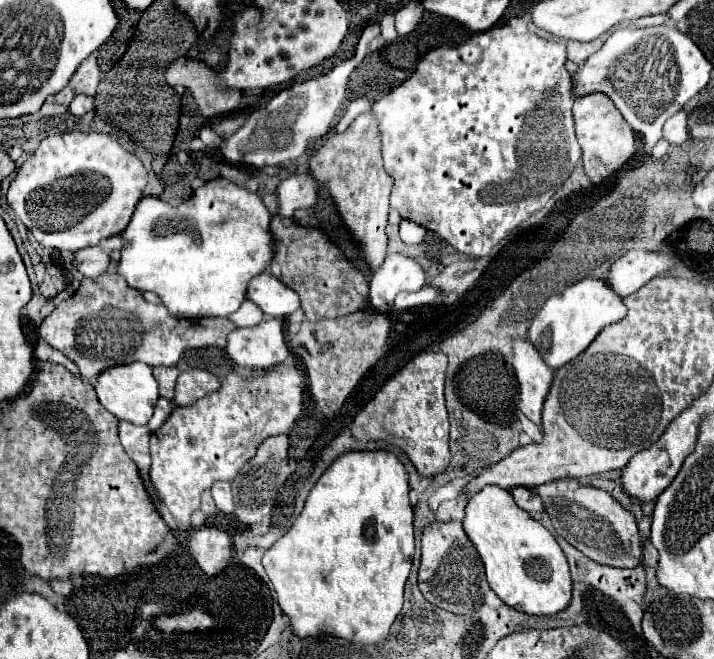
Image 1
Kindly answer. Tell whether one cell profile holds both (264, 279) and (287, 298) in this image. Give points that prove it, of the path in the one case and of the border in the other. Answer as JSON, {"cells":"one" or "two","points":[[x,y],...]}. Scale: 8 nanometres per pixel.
{"cells":"one","points":[[281,301]]}

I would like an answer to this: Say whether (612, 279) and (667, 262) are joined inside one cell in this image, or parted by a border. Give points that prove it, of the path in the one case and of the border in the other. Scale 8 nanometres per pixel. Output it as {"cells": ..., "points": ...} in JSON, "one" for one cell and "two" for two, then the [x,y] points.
{"cells":"one","points":[[651,262]]}

